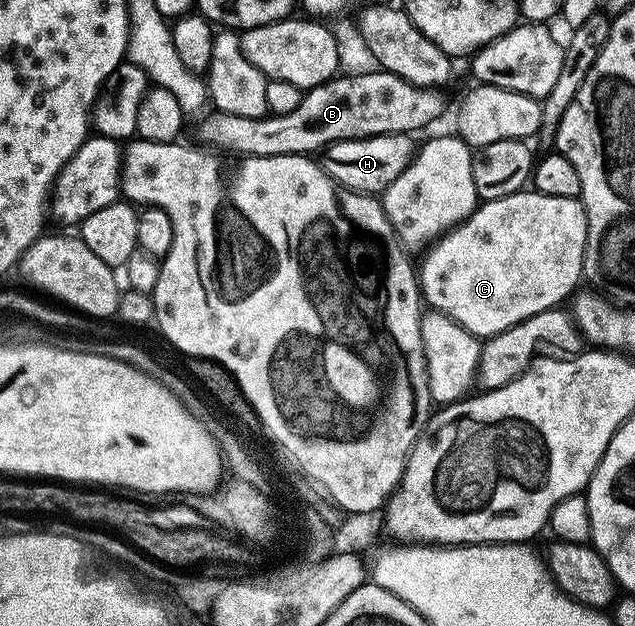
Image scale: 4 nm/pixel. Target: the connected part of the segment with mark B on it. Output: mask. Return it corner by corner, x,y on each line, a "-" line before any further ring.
377,69
363,75
339,74
326,83
309,88
303,94
300,105
292,109
292,113
264,117
236,117
223,111
215,110
202,125
202,135
207,144
233,153
239,157
255,155
256,157
272,157
273,155
310,155
339,143
345,139
367,139
377,135
404,135
415,133
421,127
429,125
433,119
442,115
442,101
439,92
434,89
416,87
399,76
383,69

